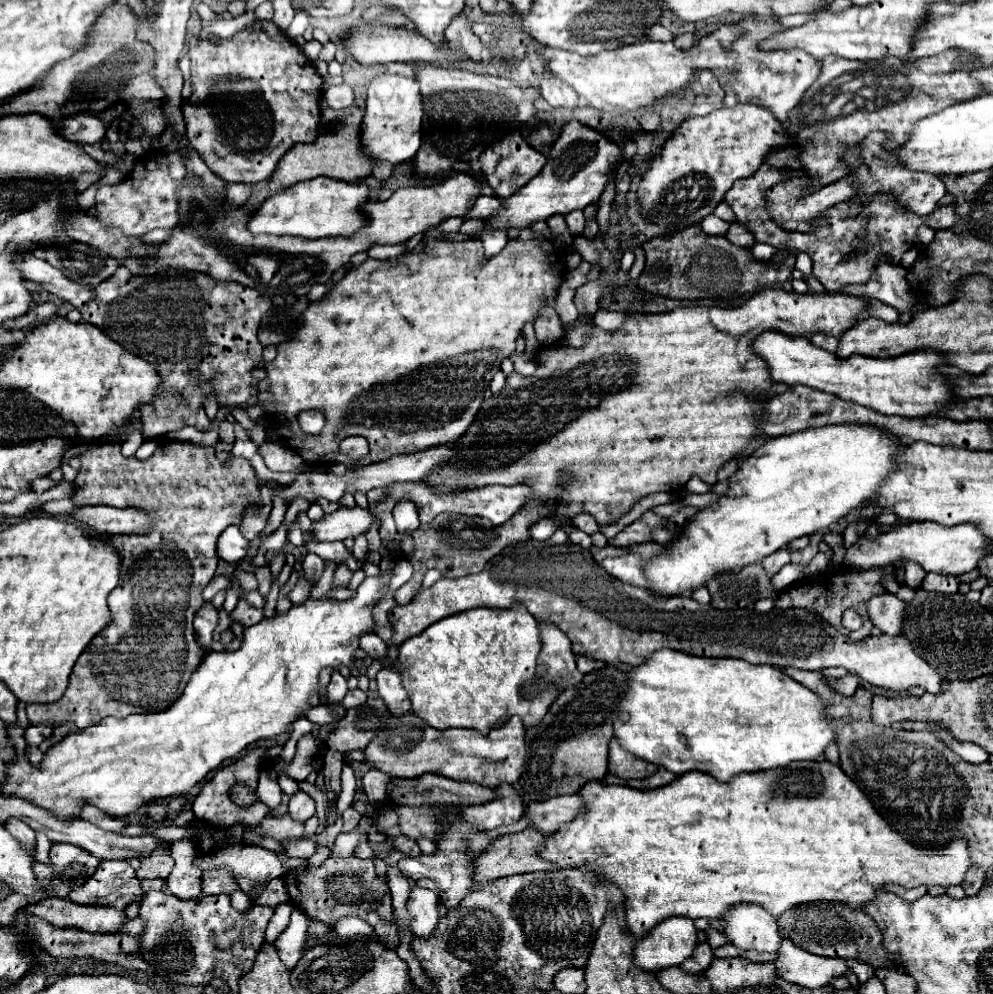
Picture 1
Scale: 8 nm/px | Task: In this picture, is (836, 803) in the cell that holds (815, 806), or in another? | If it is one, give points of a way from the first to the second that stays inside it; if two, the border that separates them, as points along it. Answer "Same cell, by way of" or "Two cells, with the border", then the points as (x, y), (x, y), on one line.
Same cell, by way of (825, 807)

